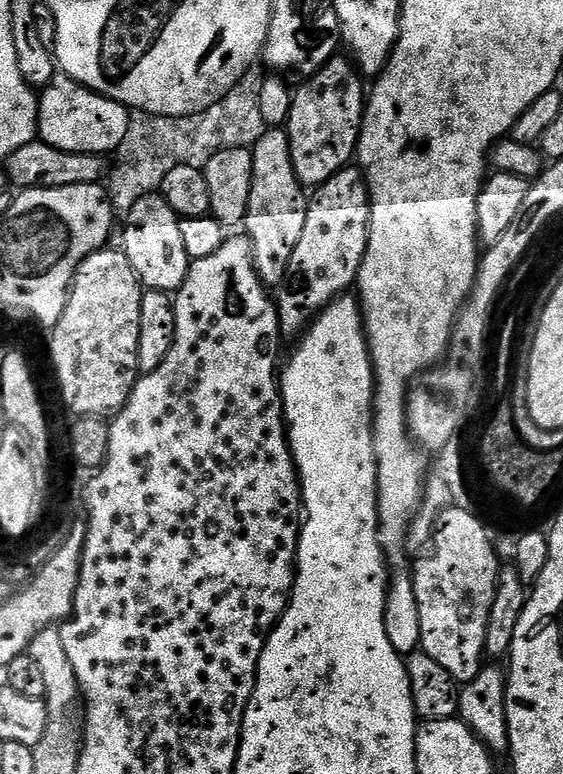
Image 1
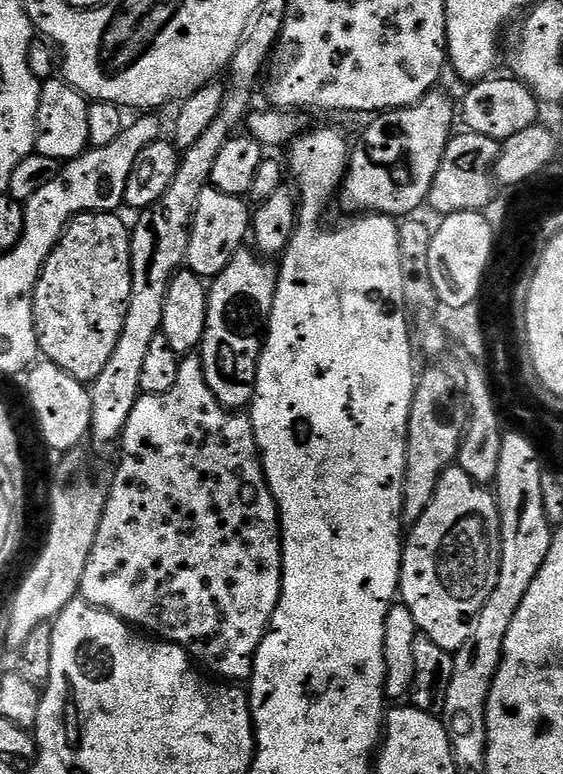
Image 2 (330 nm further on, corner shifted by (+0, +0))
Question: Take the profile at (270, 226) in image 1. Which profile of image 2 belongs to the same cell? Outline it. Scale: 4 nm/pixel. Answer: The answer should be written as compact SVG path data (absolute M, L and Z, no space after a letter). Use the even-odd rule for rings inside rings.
M245 246L236 251L226 270L214 277L208 288L206 330L198 355L204 364L206 382L224 408L247 409L256 395L260 352L264 349L266 325L272 316L277 275L277 265L271 259Z

